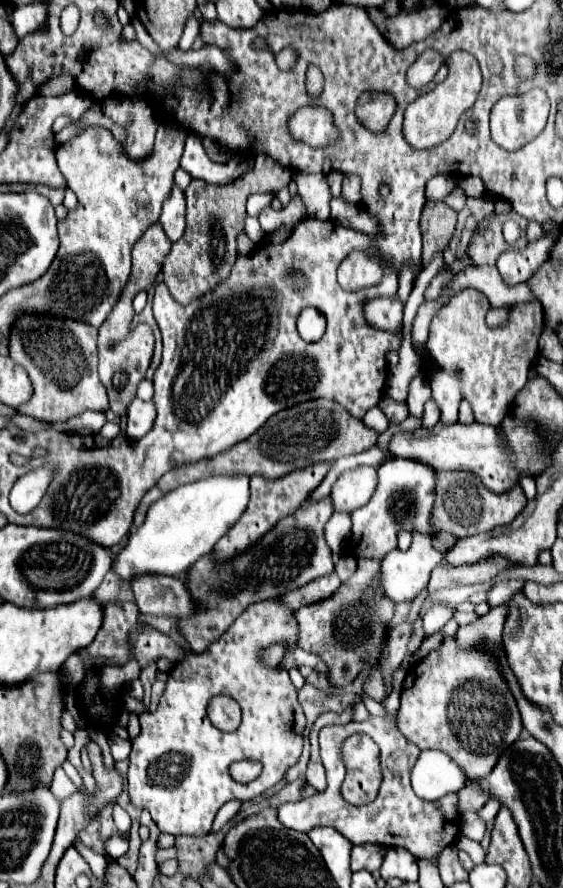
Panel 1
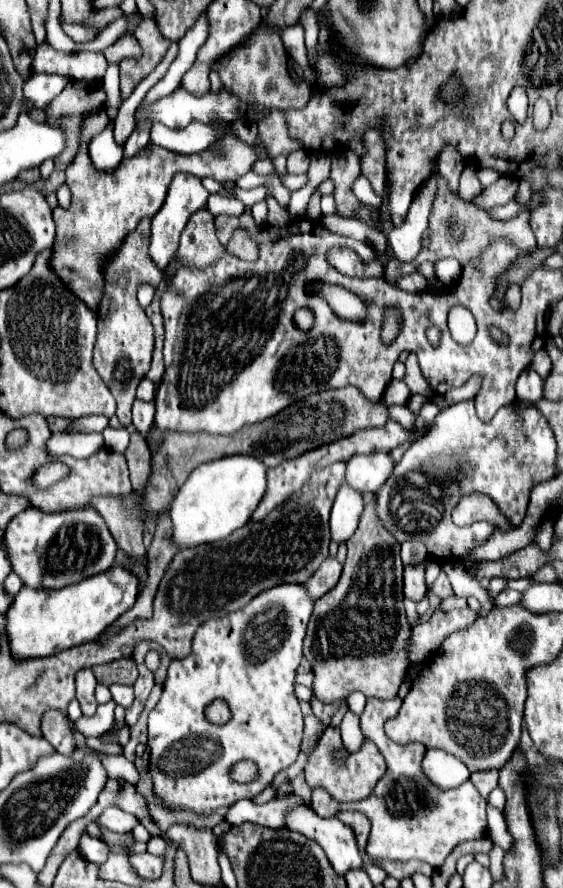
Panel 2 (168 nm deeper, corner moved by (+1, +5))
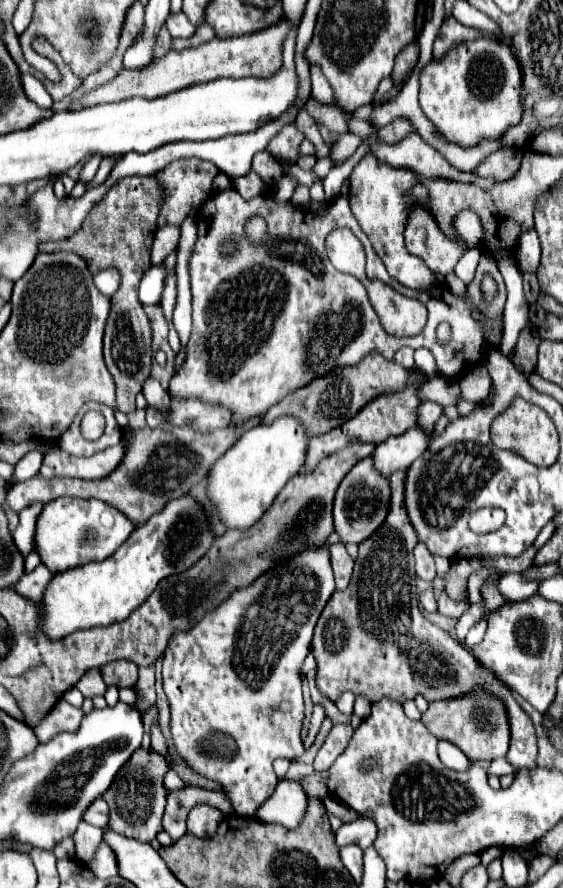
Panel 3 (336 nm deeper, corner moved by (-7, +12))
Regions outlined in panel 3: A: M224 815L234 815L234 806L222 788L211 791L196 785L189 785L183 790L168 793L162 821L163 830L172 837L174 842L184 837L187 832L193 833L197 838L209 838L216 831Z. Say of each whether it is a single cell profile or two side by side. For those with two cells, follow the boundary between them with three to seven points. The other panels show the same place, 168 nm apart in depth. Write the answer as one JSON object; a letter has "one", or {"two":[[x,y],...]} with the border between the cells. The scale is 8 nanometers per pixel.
{"A":{"two":[[223,815],[213,806],[204,802],[199,803],[187,814],[187,831]]}}

